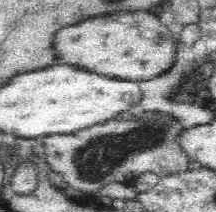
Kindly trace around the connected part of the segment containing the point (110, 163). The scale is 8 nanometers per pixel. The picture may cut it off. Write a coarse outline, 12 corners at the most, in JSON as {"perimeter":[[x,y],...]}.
{"perimeter":[[172,113],[44,136],[47,163],[96,193],[187,170]]}

